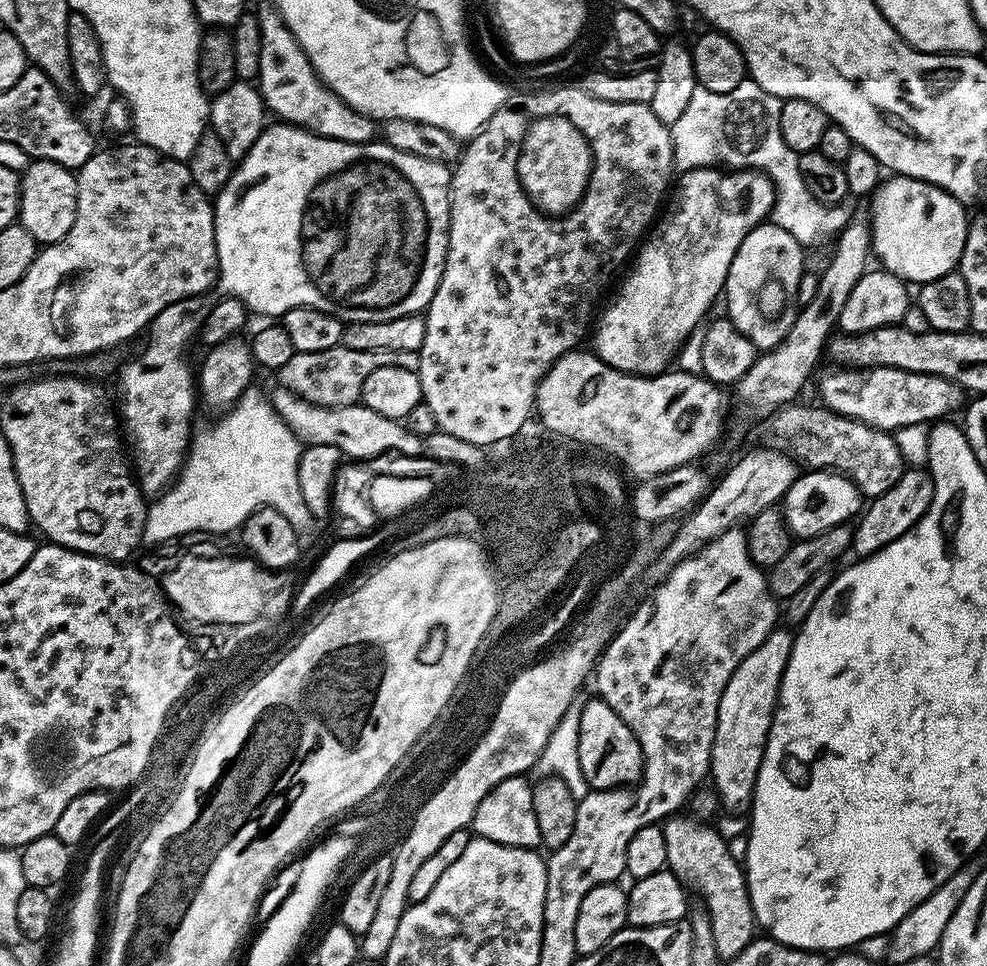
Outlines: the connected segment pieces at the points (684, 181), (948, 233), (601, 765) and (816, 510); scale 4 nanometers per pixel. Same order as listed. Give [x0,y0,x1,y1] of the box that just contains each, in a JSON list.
[[596,167,776,376],[870,175,970,286],[578,698,644,790],[782,470,862,537]]

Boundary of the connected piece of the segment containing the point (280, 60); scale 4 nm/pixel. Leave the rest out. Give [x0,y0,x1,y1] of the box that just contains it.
[258,6,378,144]

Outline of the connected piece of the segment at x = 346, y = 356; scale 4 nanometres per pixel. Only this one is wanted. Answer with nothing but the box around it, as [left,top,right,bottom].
[278,346,393,408]

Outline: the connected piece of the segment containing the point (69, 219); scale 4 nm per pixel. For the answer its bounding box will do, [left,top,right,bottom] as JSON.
[19,160,76,245]

